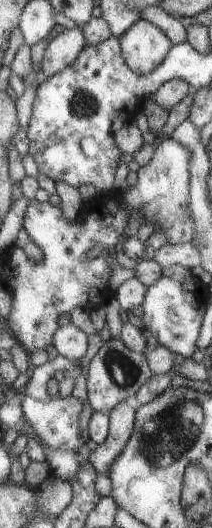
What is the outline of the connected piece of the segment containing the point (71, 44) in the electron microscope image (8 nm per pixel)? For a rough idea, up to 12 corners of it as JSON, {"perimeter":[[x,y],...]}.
{"perimeter":[[83,28],[65,29],[44,50],[46,77],[70,67],[86,46]]}

